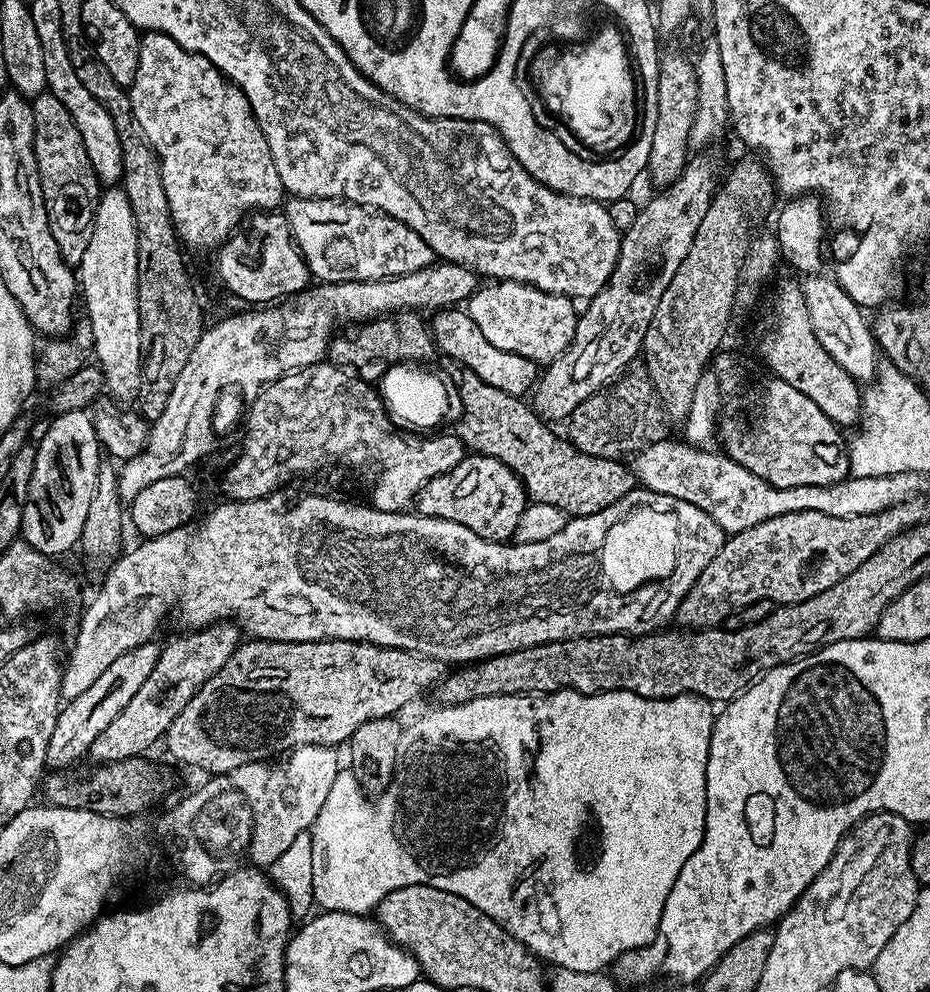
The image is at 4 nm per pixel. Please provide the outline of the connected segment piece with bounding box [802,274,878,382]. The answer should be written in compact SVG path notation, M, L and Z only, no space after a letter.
M824 274L805 275L802 291L812 329L818 342L822 342L826 354L830 354L830 358L834 358L834 362L838 362L838 366L842 366L842 370L846 370L846 374L853 376L856 381L871 381L878 371L878 345L872 334L869 317L864 317L867 315L860 305L845 294L835 279L828 277L827 280Z

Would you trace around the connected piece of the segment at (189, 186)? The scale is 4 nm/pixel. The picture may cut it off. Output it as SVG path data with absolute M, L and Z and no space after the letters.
M164 32L143 33L140 42L140 53L138 54L138 74L134 78L134 82L130 85L130 95L132 98L132 109L134 110L134 118L138 118L138 126L142 126L142 134L146 134L148 145L154 149L156 155L160 157L160 169L162 170L162 186L166 190L166 202L170 206L170 214L172 215L172 223L176 226L176 235L179 243L185 249L197 248L198 251L204 252L207 248L211 250L219 249L220 245L237 231L236 223L240 220L243 212L247 214L255 213L257 210L275 209L276 203L281 203L280 198L285 197L284 184L278 178L278 170L274 166L274 158L270 154L270 146L266 142L266 138L262 134L262 130L258 126L258 122L252 113L250 102L246 98L246 94L237 84L233 84L227 76L217 70L210 61L199 52L191 52L182 46L178 46L178 42L174 42L174 38L170 38Z

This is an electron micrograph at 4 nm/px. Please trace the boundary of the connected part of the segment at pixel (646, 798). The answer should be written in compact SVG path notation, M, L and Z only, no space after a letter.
M565 690L565 691L563 691L563 692L546 692L546 693L543 693L543 694L525 694L525 695L522 695L522 696L483 696L483 697L482 697L482 698L474 698L474 699L473 699L473 700L468 700L468 701L467 701L467 702L466 702L466 703L465 703L465 704L449 704L449 705L447 705L447 706L436 706L436 709L434 709L434 710L433 710L433 712L424 712L424 713L422 713L422 714L421 714L421 716L420 716L420 717L418 717L418 718L417 718L417 720L416 720L416 721L414 721L414 722L413 722L413 724L412 724L412 725L410 725L410 726L409 726L409 724L408 724L408 725L407 725L407 727L405 727L405 728L404 728L404 729L403 729L403 732L402 732L402 734L401 734L401 738L400 738L400 741L399 741L399 742L398 742L398 754L397 754L397 755L396 755L396 774L395 774L395 777L394 777L394 784L395 784L395 787L393 787L393 788L392 788L392 789L391 789L391 791L389 791L389 792L388 792L388 793L387 793L387 795L388 795L388 794L389 794L389 796L388 796L388 800L389 800L389 802L390 802L390 803L392 803L392 804L396 804L396 803L400 803L400 824L401 824L401 826L402 826L402 827L404 827L404 828L400 828L400 829L398 829L398 830L397 830L397 832L395 832L395 830L394 830L394 829L392 829L392 828L380 828L380 812L379 812L379 810L378 810L378 809L376 809L376 808L375 808L375 806L374 806L374 805L372 805L372 804L371 804L371 802L370 802L370 801L368 801L368 800L371 800L371 799L369 799L369 797L368 797L368 796L367 796L367 795L366 795L366 793L365 793L365 791L364 791L364 789L363 789L363 788L361 788L361 787L360 787L360 781L359 781L359 779L358 779L358 778L357 778L357 776L355 776L355 774L353 774L353 772L351 772L351 771L350 771L350 770L341 770L341 771L340 771L340 772L339 772L339 774L338 774L338 775L336 775L336 777L335 777L335 778L334 778L334 786L330 786L330 795L329 795L329 796L327 796L327 797L326 797L326 803L324 803L324 805L323 805L323 806L322 806L322 810L318 810L318 818L317 818L317 819L316 819L316 820L315 820L315 821L314 821L314 823L312 823L312 827L311 827L311 829L310 829L310 831L311 831L311 833L312 833L312 840L313 840L313 870L314 870L314 880L313 880L313 898L314 898L314 900L315 900L315 903L316 903L316 904L317 904L317 905L319 905L319 907L320 907L320 908L321 908L321 909L323 909L323 911L325 911L325 912L349 912L349 913L350 913L350 914L354 914L354 915L355 915L355 916L363 916L363 915L365 915L365 914L368 914L368 913L371 913L371 912L372 912L372 911L373 911L373 909L375 909L375 907L376 907L376 905L377 905L377 904L380 904L380 902L381 902L381 900L382 900L382 898L383 898L383 897L384 897L384 896L385 896L385 895L386 895L386 894L390 894L390 890L398 890L398 889L399 889L399 888L401 888L401 887L402 887L402 886L414 886L414 885L415 885L415 884L429 884L429 885L430 885L430 886L434 886L434 887L435 887L435 888L437 888L437 889L438 889L438 890L450 890L450 894L458 894L458 898L466 898L466 902L470 902L470 903L471 903L471 904L473 904L473 905L474 905L474 906L478 906L478 910L482 910L482 914L486 914L486 915L487 915L487 916L489 916L489 917L490 917L490 918L494 918L494 919L495 919L495 920L497 920L497 922L499 922L499 924L500 924L500 925L502 925L502 927L503 927L503 928L504 928L504 929L505 929L505 930L506 930L506 931L508 931L508 933L510 933L510 934L511 934L511 936L513 936L513 937L514 937L514 938L518 938L518 939L519 939L519 940L521 940L521 941L522 941L522 943L523 943L523 944L524 944L524 945L526 945L526 947L527 947L527 948L529 948L529 950L530 950L530 951L532 951L532 952L533 952L533 954L535 954L535 955L536 955L536 956L539 956L539 957L540 957L540 959L541 959L541 961L544 961L544 962L547 962L547 963L548 963L548 964L549 964L549 965L551 965L551 964L550 964L550 963L552 963L552 966L555 966L555 967L556 967L556 968L565 968L565 969L566 969L566 970L578 970L578 971L579 971L579 972L604 972L604 971L605 971L605 969L607 969L607 967L606 967L606 966L607 966L607 964L608 964L608 967L609 967L609 966L612 966L612 965L615 965L615 963L616 963L616 961L617 961L617 960L619 960L619 958L620 958L620 956L621 956L621 954L623 954L623 953L624 953L624 952L632 952L632 951L633 951L633 950L634 950L634 949L635 949L635 948L646 948L646 947L647 947L647 946L648 946L648 944L649 944L649 942L651 942L651 940L653 940L653 938L655 938L655 937L656 937L656 935L657 935L657 934L658 934L658 926L659 926L659 925L660 925L660 919L661 919L661 918L662 918L662 910L663 910L663 909L664 909L664 907L665 907L665 906L666 906L666 898L667 898L667 897L668 897L668 895L669 895L669 894L670 894L670 890L671 890L671 889L672 889L672 887L673 887L673 886L674 886L674 882L675 882L675 881L676 881L676 879L677 879L677 878L678 878L678 874L679 874L679 873L680 873L680 871L681 871L681 870L682 870L682 866L686 866L686 858L690 858L690 854L694 854L694 850L698 850L698 846L699 846L699 845L700 845L700 843L701 843L701 842L702 842L702 838L703 838L703 837L704 837L704 823L705 823L705 822L706 822L706 762L707 762L707 761L708 761L708 747L709 747L709 746L710 746L710 738L711 738L711 737L712 737L712 721L713 721L713 719L714 719L714 708L713 708L713 712L712 712L712 708L713 708L713 705L712 705L712 704L711 704L711 703L709 703L709 701L707 701L707 700L705 700L705 699L704 699L704 697L702 697L702 696L690 696L690 695L687 695L687 696L675 696L675 697L674 697L674 698L670 698L670 699L669 699L669 700L651 700L651 699L650 699L650 698L642 698L642 697L641 697L641 696L639 696L639 694L637 694L637 692L599 692L599 693L598 693L598 694L594 694L594 695L593 695L593 696L587 696L587 695L586 695L586 694L582 694L582 693L581 693L581 692L574 692L574 691L571 691L571 690Z

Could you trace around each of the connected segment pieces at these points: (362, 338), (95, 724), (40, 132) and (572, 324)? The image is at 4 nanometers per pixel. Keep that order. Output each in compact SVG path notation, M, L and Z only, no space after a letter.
M416 310L390 312L387 316L361 323L357 327L360 329L353 336L337 335L329 343L327 359L337 366L365 368L368 372L376 370L378 374L393 364L416 366L421 362L428 362L424 360L432 360L438 356L438 349L432 340L429 325L420 316L423 315Z
M156 642L139 644L126 650L114 662L110 662L106 671L87 690L82 690L78 698L67 701L61 707L58 722L54 722L54 734L50 734L50 746L46 746L46 765L49 769L71 769L80 759L88 756L94 738L98 738L98 734L102 734L102 730L106 730L106 726L110 726L110 722L122 714L126 702L130 702L130 698L138 694L142 682L150 678L150 670L154 670L160 650L161 645Z
M47 90L31 97L31 101L34 110L36 169L40 175L48 222L52 226L54 242L58 242L58 250L64 261L79 266L86 246L89 245L96 203L101 196L102 185L86 154L82 134L78 134L78 126L70 110L66 110L66 106L62 106L62 102L58 102L58 98L54 98L54 94Z
M502 280L478 287L467 299L466 311L490 346L533 360L537 366L547 366L563 354L574 338L578 308L572 304L575 303L567 296L543 292L517 280Z

